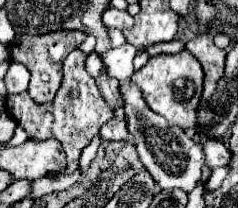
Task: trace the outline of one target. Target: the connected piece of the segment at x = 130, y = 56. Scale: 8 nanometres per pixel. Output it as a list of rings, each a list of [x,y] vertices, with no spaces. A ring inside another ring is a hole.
[[[128,42],[120,48],[110,48],[110,50],[102,52],[100,58],[102,58],[102,64],[106,68],[106,74],[116,78],[116,80],[130,80],[130,76],[134,74],[132,60],[134,60],[136,52],[138,50]]]

